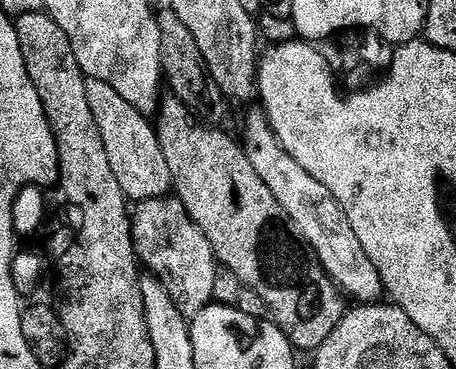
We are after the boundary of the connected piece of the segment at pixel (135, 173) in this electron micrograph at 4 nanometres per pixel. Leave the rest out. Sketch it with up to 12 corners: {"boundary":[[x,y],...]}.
{"boundary":[[105,81],[89,109],[128,200],[170,196],[158,130]]}

